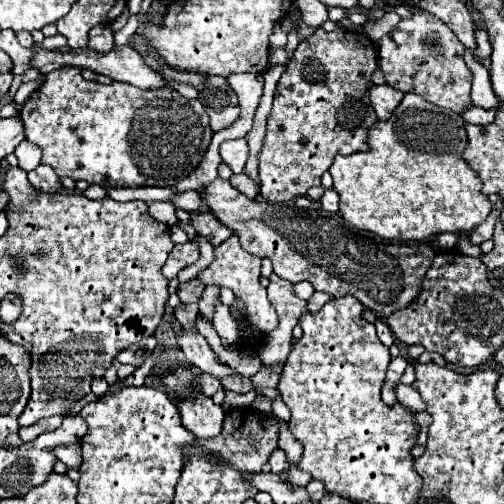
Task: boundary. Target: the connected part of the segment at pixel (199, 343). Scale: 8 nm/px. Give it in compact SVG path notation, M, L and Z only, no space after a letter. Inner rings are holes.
M183 331L183 335L179 337L179 347L181 347L181 351L185 353L185 357L191 365L199 367L203 373L207 373L207 375L211 375L219 381L225 379L225 377L237 375L235 369L217 363L217 355L213 353L213 349L205 341L205 337L199 335L197 331L193 331L193 333Z

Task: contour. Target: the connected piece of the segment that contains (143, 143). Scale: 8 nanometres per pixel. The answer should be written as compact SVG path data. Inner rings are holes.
M59 67L51 71L45 77L45 83L33 91L33 95L25 101L19 113L23 125L25 125L25 137L27 141L35 143L43 151L43 165L51 165L59 177L71 177L75 181L87 181L87 183L97 183L103 187L141 187L141 185L153 185L153 187L175 187L179 181L183 181L203 159L209 139L213 137L213 131L209 127L209 115L205 113L203 105L199 101L189 101L183 95L179 95L175 89L165 87L165 89L137 89L129 83L119 83L113 81L111 85L103 85L99 81L85 81L81 77L81 67Z

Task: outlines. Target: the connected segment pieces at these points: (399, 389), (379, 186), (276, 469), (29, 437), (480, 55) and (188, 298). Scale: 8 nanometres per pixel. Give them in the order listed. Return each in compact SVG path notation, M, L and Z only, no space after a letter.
M397 383L395 385L395 393L397 393L397 401L403 407L413 409L413 411L423 411L425 409L425 403L421 403L421 395L417 395L417 391L411 385Z
M405 93L387 121L377 121L369 129L369 143L373 149L367 153L351 153L337 157L329 167L333 175L333 189L339 193L339 213L343 219L363 231L375 233L383 239L397 241L425 241L439 233L471 233L491 213L489 199L481 193L477 173L469 169L461 153L465 149L467 133L465 121L455 111L445 111L427 103L419 95Z
M277 447L277 451L273 451L271 453L271 459L269 459L269 465L271 465L271 471L273 473L283 473L283 471L287 471L287 467L289 467L289 461L287 461L287 455L285 455L285 451L281 449L281 447Z
M35 423L35 425L29 425L29 427L21 427L19 429L19 437L23 441L33 441L37 435L41 435L43 431L47 431L47 425L45 423Z
M477 27L475 31L475 41L477 48L474 52L474 59L477 62L483 63L487 61L492 53L491 43L489 43L489 37L487 37L487 31Z
M195 279L179 285L177 289L177 295L181 299L181 303L197 303L201 299L201 293L203 293L205 287L201 287L201 283L197 283Z

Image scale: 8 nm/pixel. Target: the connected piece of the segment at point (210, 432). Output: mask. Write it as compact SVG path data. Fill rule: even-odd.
M199 395L185 403L179 403L179 413L183 425L199 439L213 439L221 435L225 411L217 407L209 397Z

